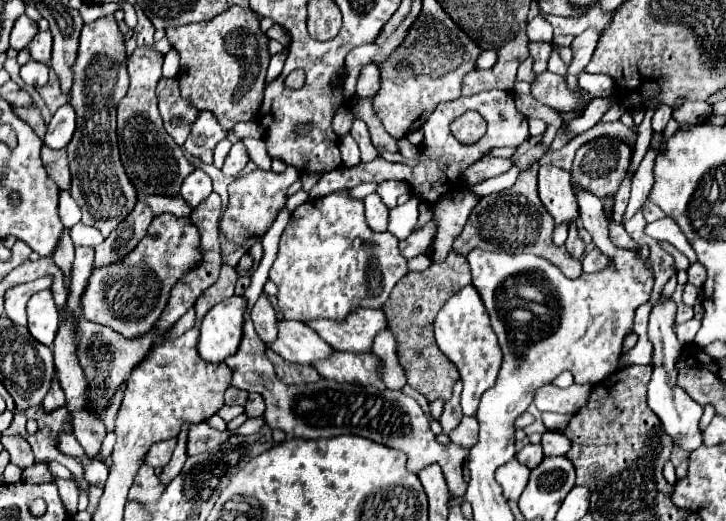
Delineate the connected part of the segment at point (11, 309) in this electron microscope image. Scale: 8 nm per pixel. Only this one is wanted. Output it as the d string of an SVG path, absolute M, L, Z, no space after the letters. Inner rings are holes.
M41 277L37 281L15 285L15 287L7 289L7 293L5 293L5 313L7 313L7 317L17 325L25 325L27 323L25 305L27 305L29 297L33 293L41 291L41 289L47 289L49 285L51 285L51 277Z

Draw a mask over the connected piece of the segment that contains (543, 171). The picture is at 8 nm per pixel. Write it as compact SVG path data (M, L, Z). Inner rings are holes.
M541 165L537 175L539 199L555 223L569 223L577 219L579 207L571 187L571 175L555 165Z

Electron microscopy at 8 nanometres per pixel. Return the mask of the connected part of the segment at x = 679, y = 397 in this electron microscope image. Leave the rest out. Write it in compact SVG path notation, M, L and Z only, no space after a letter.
M671 299L659 301L653 307L651 317L649 317L649 339L653 343L653 377L649 381L647 403L653 409L653 413L661 419L663 427L675 439L675 443L687 451L693 451L703 445L701 431L699 431L699 419L703 415L703 407L697 405L695 401L691 401L691 397L687 397L687 393L683 393L683 389L679 389L675 383L675 379L677 379L675 361L679 359L683 345L679 343L679 339L673 331L673 323L675 323L675 303Z

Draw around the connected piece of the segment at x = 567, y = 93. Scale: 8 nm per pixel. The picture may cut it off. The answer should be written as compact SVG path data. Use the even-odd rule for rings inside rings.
M549 71L535 77L535 81L531 83L531 95L533 95L537 101L541 101L541 103L553 107L553 109L559 111L559 113L571 113L571 111L577 109L577 107L585 109L585 107L593 101L593 95L589 95L585 89L583 89L581 101L579 101L579 99L571 93L571 89L567 87L565 77L557 77L557 75L549 73Z

